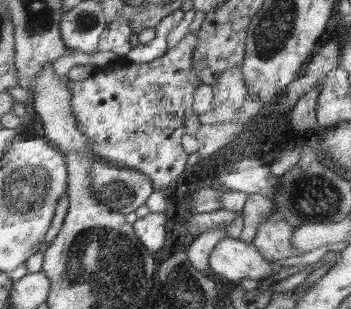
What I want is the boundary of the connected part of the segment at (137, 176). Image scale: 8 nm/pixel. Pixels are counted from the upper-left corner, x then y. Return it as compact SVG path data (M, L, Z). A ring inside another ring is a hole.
M95 162L91 166L90 176L93 180L91 189L94 192L94 198L98 198L100 204L106 204L112 212L124 216L146 205L149 196L154 194L154 192L158 192L158 190L154 190L153 180L150 180L150 177L143 172L136 172L136 170L131 168L118 167L114 163Z

